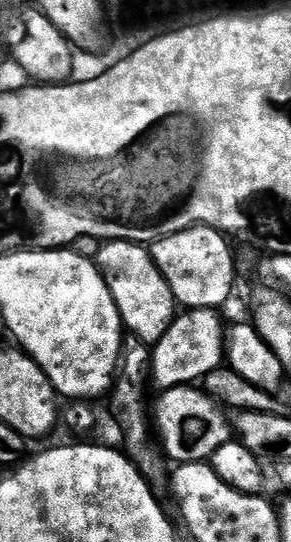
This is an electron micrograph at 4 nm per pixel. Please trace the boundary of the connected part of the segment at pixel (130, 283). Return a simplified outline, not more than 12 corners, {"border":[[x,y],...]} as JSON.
{"border":[[102,245],[99,272],[124,329],[153,346],[175,320],[150,251]]}

